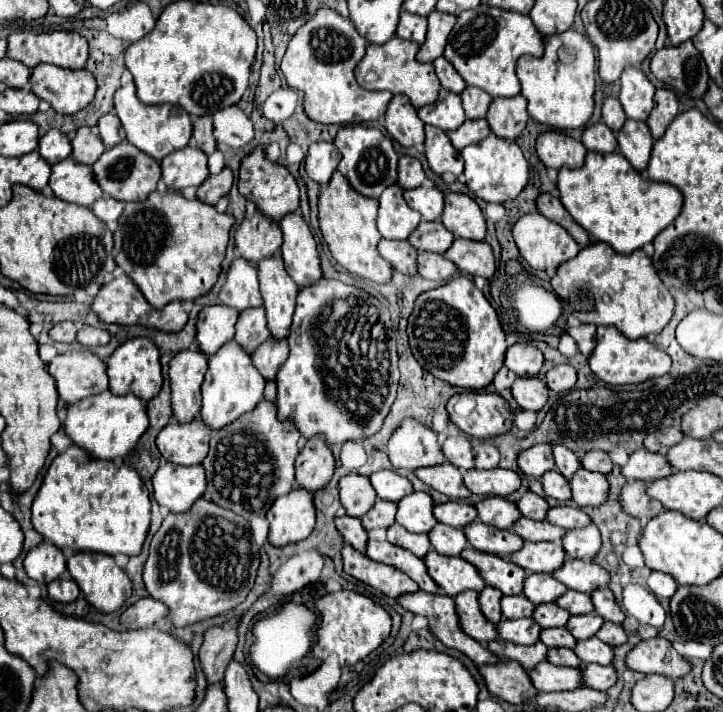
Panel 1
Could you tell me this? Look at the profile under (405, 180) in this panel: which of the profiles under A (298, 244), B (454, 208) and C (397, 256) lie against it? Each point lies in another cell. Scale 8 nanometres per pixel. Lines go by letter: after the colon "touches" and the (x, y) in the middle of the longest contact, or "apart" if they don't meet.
A: apart
B: apart
C: apart

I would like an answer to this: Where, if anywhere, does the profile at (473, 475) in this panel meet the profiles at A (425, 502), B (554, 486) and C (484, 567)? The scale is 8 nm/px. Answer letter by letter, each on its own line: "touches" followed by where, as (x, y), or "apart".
A: apart
B: apart
C: apart

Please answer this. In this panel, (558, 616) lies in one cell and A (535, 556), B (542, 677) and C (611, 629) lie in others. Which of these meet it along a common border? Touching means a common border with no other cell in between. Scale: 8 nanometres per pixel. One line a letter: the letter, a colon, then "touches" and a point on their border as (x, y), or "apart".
A: apart
B: apart
C: apart

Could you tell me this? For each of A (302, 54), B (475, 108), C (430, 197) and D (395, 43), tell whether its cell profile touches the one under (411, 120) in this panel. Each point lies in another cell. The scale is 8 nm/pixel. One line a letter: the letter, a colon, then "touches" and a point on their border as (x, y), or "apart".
A: touches (387, 105)
B: apart
C: apart
D: touches (408, 98)

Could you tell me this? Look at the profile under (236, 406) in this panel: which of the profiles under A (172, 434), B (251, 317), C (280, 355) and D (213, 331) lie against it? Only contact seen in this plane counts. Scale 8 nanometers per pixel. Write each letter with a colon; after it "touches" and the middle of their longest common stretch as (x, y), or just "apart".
A: touches (204, 424)
B: touches (241, 348)
C: touches (256, 369)
D: touches (220, 349)

